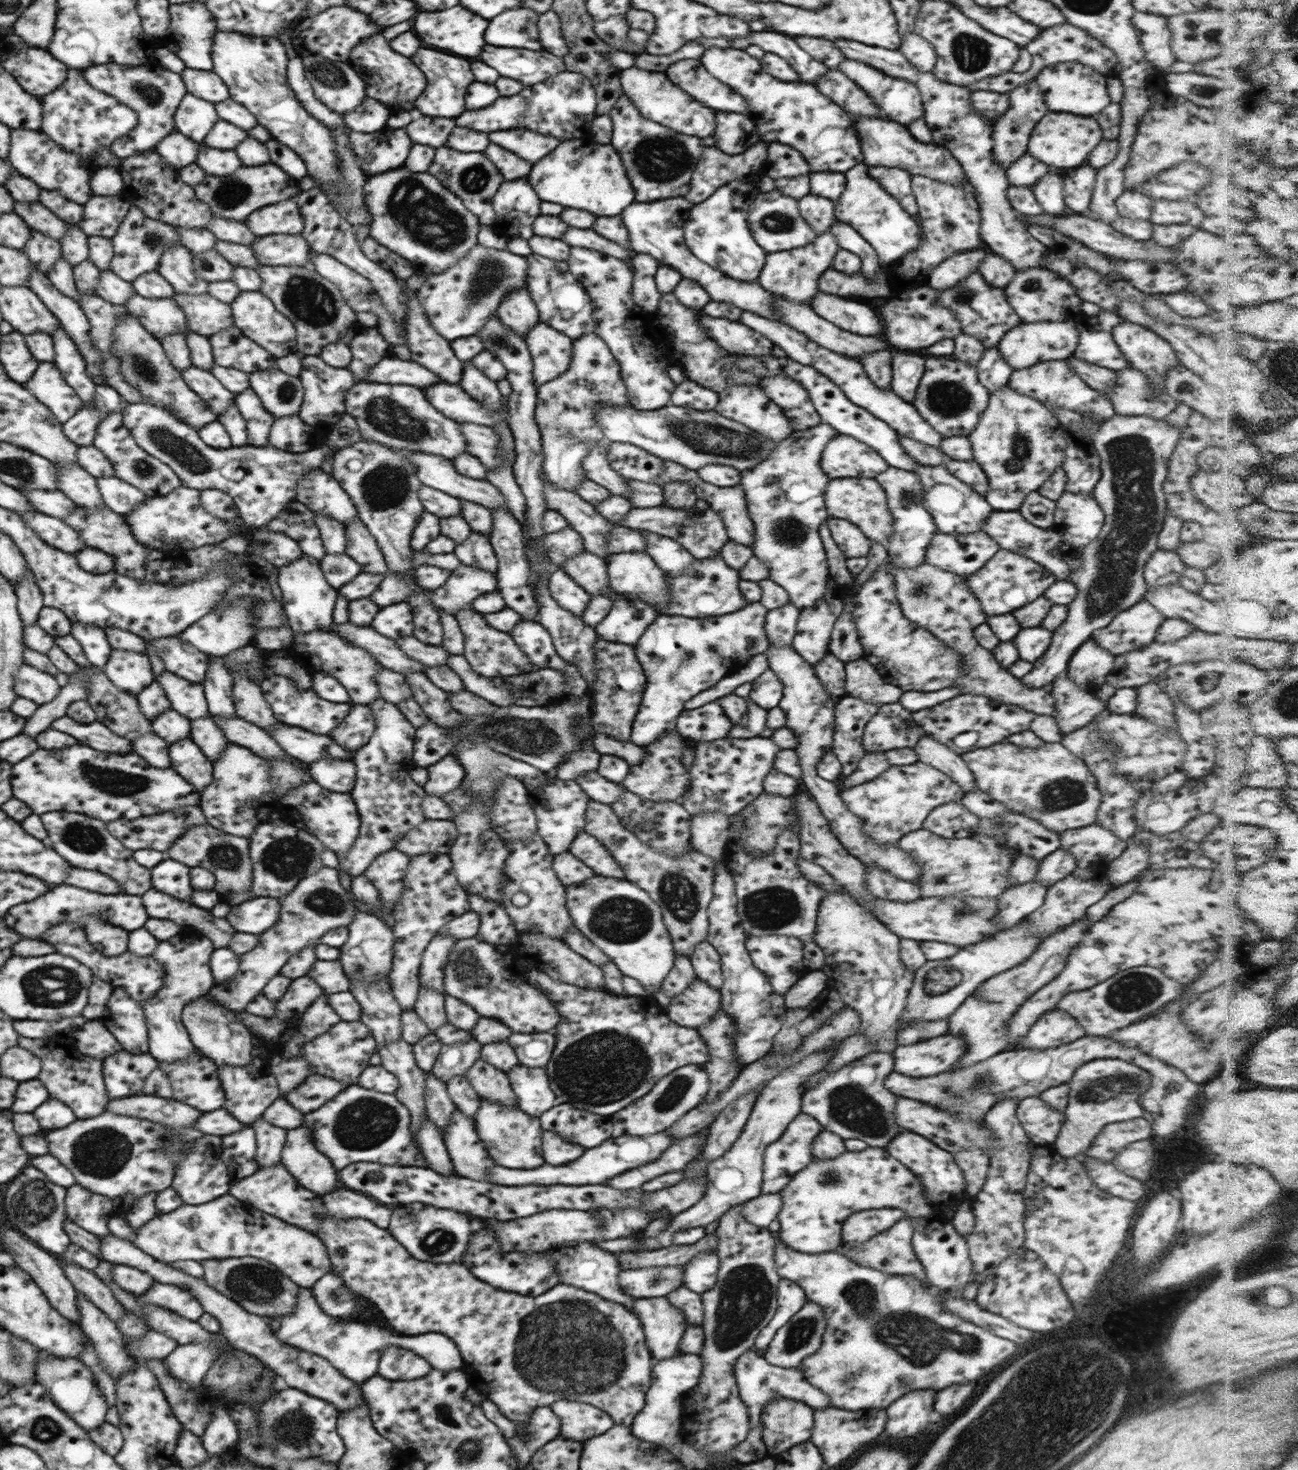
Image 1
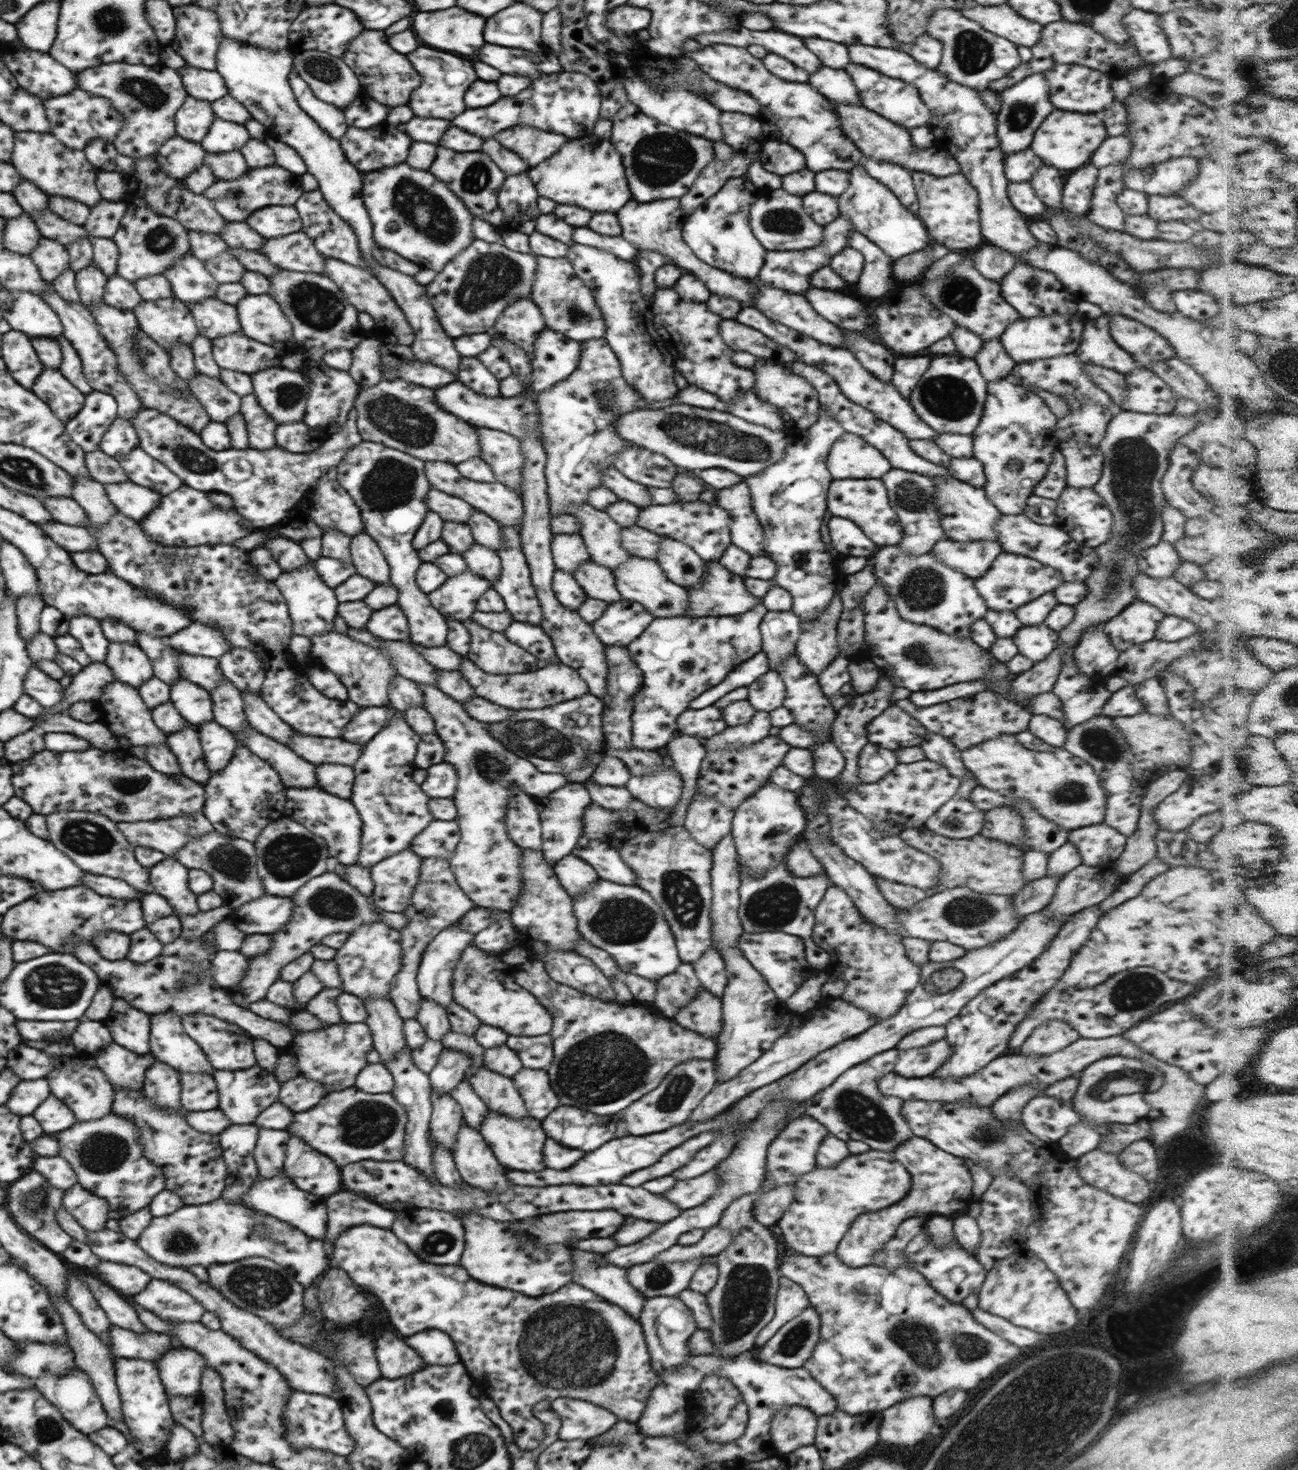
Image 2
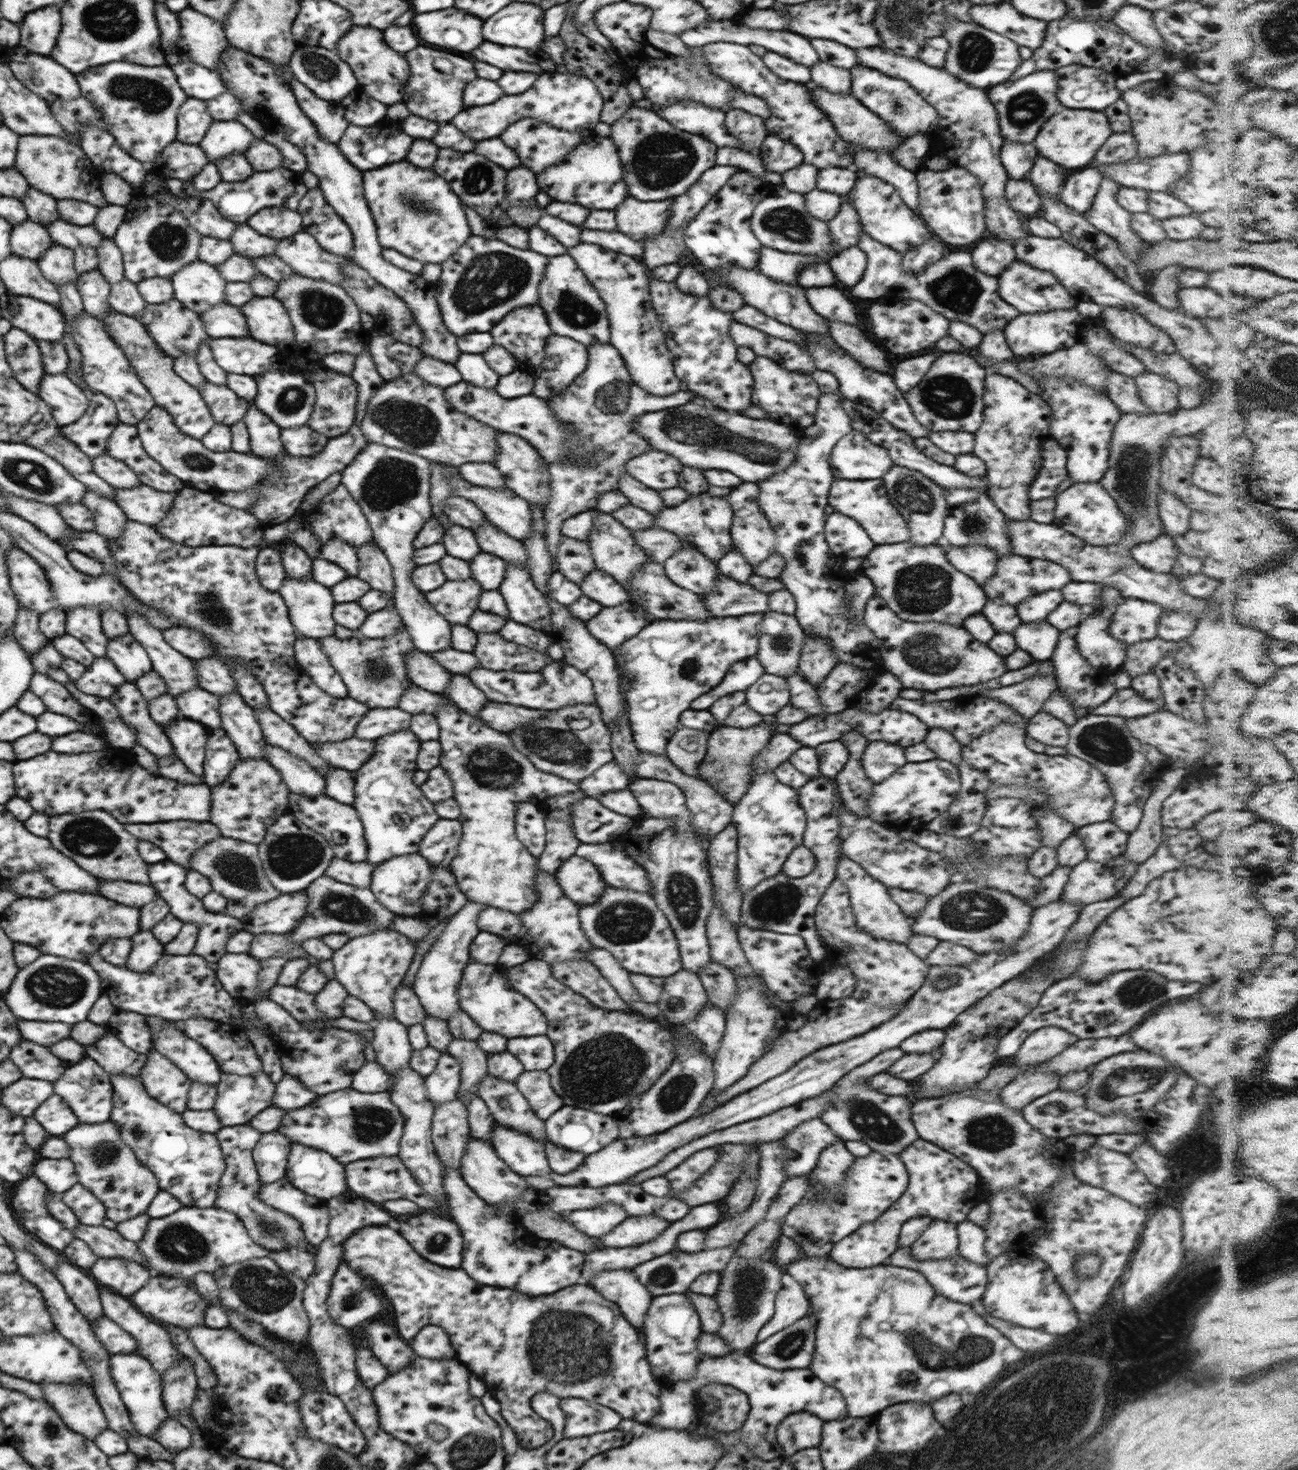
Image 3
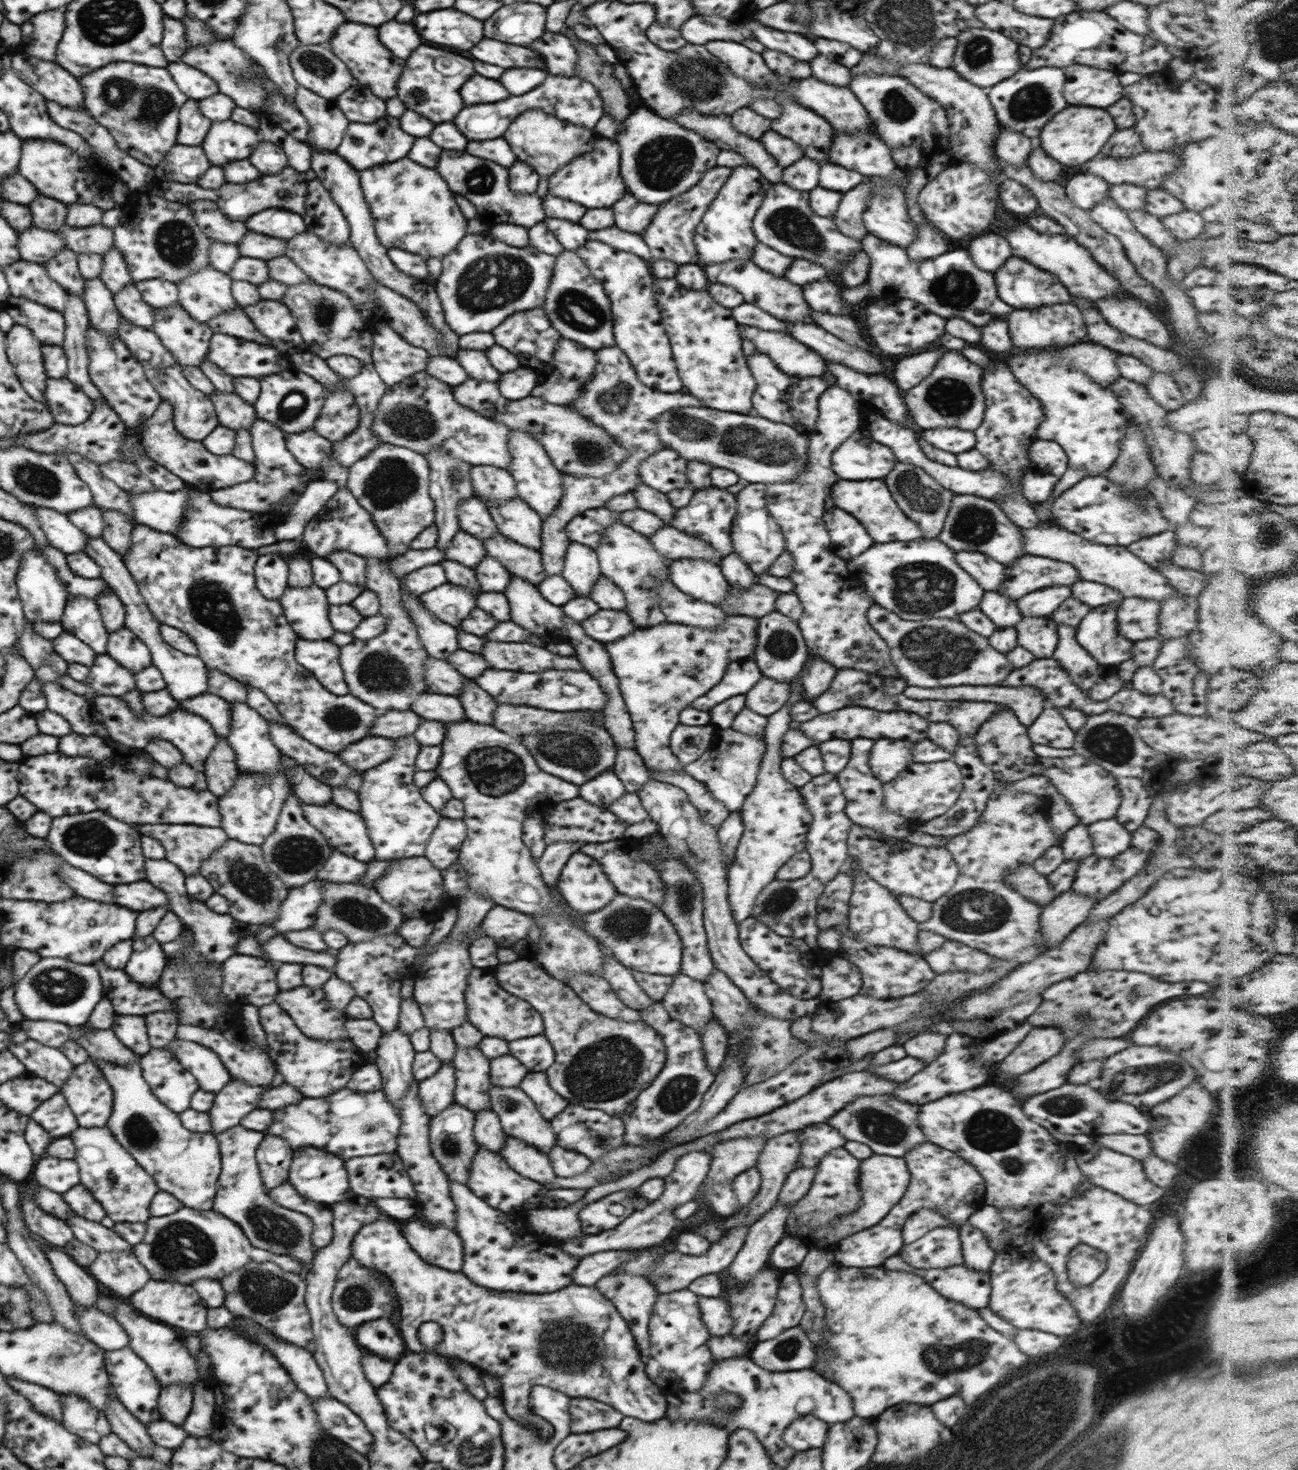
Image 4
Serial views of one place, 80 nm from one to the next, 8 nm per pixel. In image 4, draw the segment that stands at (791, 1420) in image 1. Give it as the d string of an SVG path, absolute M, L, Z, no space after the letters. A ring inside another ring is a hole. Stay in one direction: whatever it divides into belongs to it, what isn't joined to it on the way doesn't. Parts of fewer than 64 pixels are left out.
M812 1415L794 1419L782 1433L784 1442L795 1451L822 1448L829 1433L830 1424Z

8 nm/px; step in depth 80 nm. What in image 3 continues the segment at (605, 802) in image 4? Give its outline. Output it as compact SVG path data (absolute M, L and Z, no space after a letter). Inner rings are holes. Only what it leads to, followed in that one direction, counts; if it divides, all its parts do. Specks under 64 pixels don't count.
M612 760L590 776L583 778L578 782L578 786L588 797L597 799L598 795L624 790L629 783L629 776L624 773L622 766Z

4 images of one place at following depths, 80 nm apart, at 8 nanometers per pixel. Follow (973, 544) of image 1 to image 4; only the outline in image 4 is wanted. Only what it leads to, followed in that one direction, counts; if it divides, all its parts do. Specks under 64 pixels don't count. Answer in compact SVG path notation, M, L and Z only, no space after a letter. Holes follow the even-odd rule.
M960 551L955 552L955 561L960 565L962 570L965 570L970 576L976 579L976 582L984 590L998 590L1005 577L1005 566L996 560L982 554L982 551Z

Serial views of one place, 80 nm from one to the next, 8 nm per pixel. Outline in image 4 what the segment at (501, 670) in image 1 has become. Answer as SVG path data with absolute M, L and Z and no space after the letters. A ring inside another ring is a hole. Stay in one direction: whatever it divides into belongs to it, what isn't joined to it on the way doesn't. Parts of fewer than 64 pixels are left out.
M485 639L481 654L492 669L530 673L546 670L584 672L576 656L558 656L545 647L529 643L504 643Z

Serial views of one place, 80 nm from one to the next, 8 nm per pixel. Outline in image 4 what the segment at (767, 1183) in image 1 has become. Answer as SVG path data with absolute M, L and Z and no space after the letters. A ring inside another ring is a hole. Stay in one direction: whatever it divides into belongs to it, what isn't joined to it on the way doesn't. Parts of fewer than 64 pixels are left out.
M827 1123L812 1124L799 1134L801 1144L800 1160L796 1169L815 1168L830 1151L843 1147L846 1138Z

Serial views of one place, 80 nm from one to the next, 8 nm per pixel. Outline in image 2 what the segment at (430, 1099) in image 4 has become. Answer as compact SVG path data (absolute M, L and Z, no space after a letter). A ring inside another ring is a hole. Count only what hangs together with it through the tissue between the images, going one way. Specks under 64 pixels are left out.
M446 1048L440 1053L435 1067L427 1074L433 1089L440 1096L452 1096L451 1090L464 1080L471 1067L471 1056L466 1053L452 1052Z

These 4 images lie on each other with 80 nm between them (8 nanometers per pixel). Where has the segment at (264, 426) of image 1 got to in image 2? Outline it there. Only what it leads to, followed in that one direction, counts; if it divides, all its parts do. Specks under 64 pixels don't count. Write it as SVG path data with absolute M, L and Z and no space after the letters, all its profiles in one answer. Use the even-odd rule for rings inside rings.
M254 393L241 397L239 412L247 426L250 448L268 450L278 447L275 443L275 430L278 424L259 405Z

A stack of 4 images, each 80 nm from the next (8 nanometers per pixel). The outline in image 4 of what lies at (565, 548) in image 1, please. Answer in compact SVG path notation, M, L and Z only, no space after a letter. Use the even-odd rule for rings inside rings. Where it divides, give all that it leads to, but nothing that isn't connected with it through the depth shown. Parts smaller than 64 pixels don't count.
M570 541L561 575L572 585L577 596L589 597L591 588L602 575L596 551L588 545Z

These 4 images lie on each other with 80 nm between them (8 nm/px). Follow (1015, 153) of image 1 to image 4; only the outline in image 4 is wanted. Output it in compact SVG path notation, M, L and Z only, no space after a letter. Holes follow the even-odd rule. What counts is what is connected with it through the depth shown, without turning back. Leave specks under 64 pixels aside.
M1038 68L1038 70L1020 70L1018 74L1002 80L998 84L986 89L988 98L994 107L1001 126L1008 130L1021 132L1028 138L1040 134L1040 128L1060 110L1068 106L1062 96L1064 88L1064 70L1062 68Z

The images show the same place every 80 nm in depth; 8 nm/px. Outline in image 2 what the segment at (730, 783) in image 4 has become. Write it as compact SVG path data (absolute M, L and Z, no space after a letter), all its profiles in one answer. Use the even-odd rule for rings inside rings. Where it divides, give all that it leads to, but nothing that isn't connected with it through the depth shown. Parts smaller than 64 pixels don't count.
M757 711L750 722L738 725L737 727L727 726L722 733L715 734L712 738L705 740L706 751L720 752L726 747L742 748L749 744L757 743L765 739L771 728L769 712Z

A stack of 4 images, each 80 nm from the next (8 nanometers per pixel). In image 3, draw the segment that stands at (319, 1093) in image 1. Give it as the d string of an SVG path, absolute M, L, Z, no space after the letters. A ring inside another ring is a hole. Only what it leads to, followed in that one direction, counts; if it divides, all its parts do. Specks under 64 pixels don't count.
M285 1074L277 1083L274 1099L270 1106L282 1108L288 1112L305 1108L316 1101L316 1098L318 1098L316 1093L307 1089L304 1083L301 1083L296 1077Z

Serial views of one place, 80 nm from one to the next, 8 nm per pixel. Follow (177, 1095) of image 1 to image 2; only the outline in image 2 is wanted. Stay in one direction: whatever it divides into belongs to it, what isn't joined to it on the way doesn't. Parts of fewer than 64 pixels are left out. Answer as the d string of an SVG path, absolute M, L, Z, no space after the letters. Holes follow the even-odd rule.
M177 1071L181 1076L182 1107L187 1111L215 1110L219 1106L219 1092L213 1075L190 1074Z

